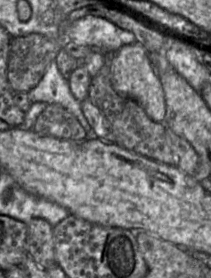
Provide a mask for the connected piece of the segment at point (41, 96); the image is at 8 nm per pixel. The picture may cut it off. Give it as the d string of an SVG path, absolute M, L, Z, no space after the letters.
M55 60L49 64L39 84L28 91L27 95L31 103L61 105L78 120L86 131L87 138L97 138L82 112L81 102L72 95L68 79L60 73Z

